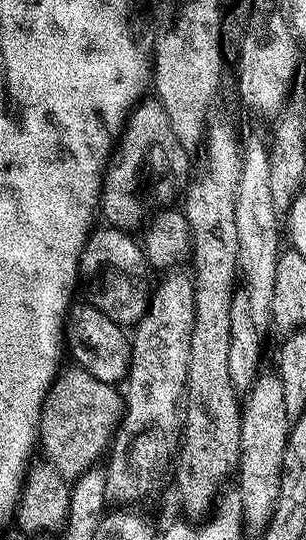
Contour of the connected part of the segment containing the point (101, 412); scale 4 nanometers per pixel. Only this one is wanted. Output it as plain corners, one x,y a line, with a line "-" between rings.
76,365
69,367
60,370
47,391
39,418
39,445
46,453
44,456
57,471
69,481
74,481
98,460
96,458
102,452
104,454
108,450
118,423
122,419
124,402
120,390
114,384
99,381
91,373

